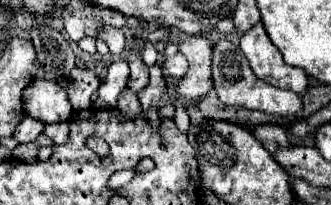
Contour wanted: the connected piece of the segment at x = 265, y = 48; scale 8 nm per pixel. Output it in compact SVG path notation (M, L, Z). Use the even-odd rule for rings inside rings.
M261 22L241 36L241 50L257 78L277 88L293 90L297 94L303 94L307 90L309 78L305 70L283 62L281 52L277 52Z

